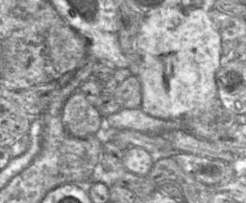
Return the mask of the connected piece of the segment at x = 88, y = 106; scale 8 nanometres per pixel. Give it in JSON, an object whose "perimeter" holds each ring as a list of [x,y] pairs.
{"perimeter":[[[79,90],[65,102],[61,120],[73,137],[81,139],[101,135],[106,127],[104,117]]]}

